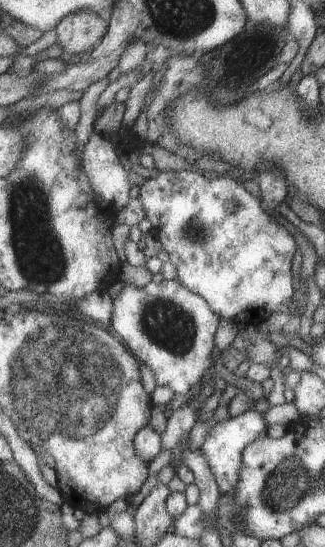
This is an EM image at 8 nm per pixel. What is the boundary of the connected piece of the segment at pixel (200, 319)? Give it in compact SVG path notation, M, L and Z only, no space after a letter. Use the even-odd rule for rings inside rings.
M177 279L162 280L160 283L150 281L145 287L125 285L125 287L111 299L113 313L111 325L123 343L132 351L136 358L145 363L155 376L159 386L170 387L175 394L187 397L189 401L197 401L201 395L201 379L203 375L215 365L213 338L219 327L221 318L214 312L202 296L189 291Z

